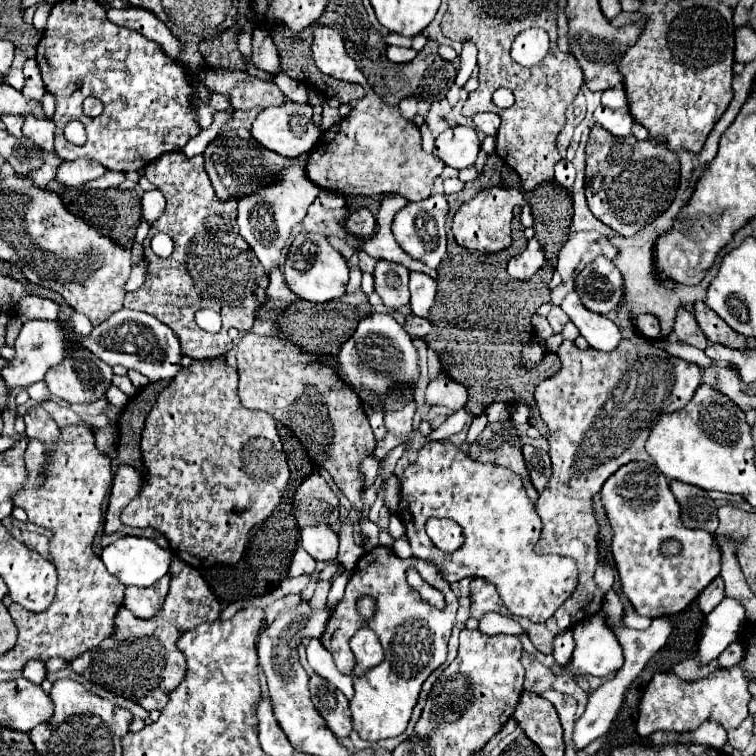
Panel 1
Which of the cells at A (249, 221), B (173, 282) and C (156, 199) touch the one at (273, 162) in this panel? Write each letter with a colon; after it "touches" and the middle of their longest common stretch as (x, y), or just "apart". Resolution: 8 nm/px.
A: touches (269, 183)
B: touches (212, 184)
C: apart

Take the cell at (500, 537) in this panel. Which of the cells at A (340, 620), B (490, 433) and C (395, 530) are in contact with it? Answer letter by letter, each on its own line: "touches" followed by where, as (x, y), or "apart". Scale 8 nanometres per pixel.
A: touches (436, 567)
B: touches (508, 469)
C: touches (402, 523)

